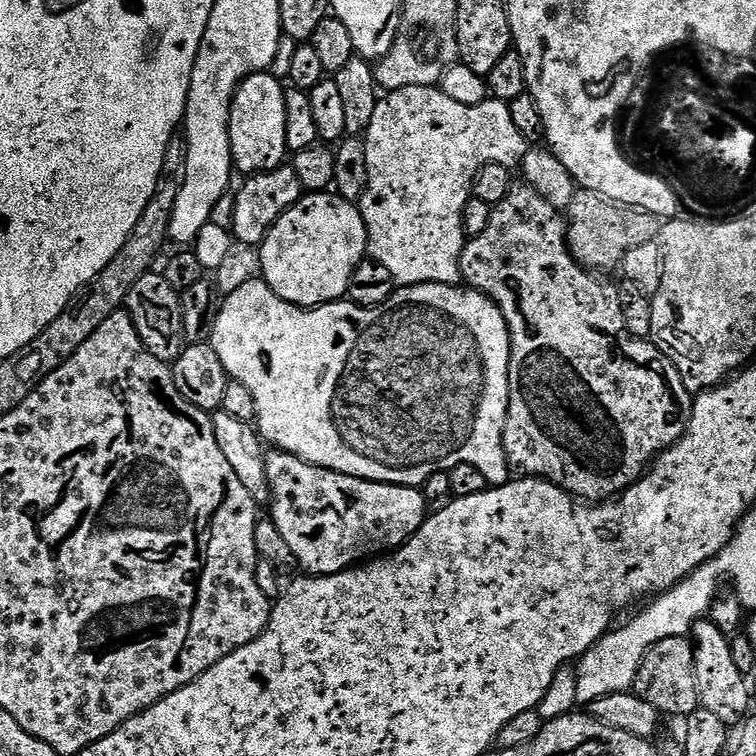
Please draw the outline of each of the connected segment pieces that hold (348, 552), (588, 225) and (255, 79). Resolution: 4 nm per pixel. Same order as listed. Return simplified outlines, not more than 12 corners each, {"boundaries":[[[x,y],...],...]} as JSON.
{"boundaries":[[[265,455],[270,519],[310,576],[401,548],[423,491]],[[578,190],[568,249],[589,270],[615,269],[656,240],[661,217]],[[240,83],[230,110],[237,173],[285,163],[285,85]]]}

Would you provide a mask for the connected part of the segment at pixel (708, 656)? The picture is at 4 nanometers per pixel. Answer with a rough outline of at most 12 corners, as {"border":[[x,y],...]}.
{"border":[[705,618],[692,625],[700,707],[729,726],[749,715],[749,681],[732,641]]}

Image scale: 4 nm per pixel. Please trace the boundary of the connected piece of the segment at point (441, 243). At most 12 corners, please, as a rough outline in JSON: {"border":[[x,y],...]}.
{"border":[[381,95],[362,137],[368,256],[461,283],[464,211],[530,145],[508,104]]}

